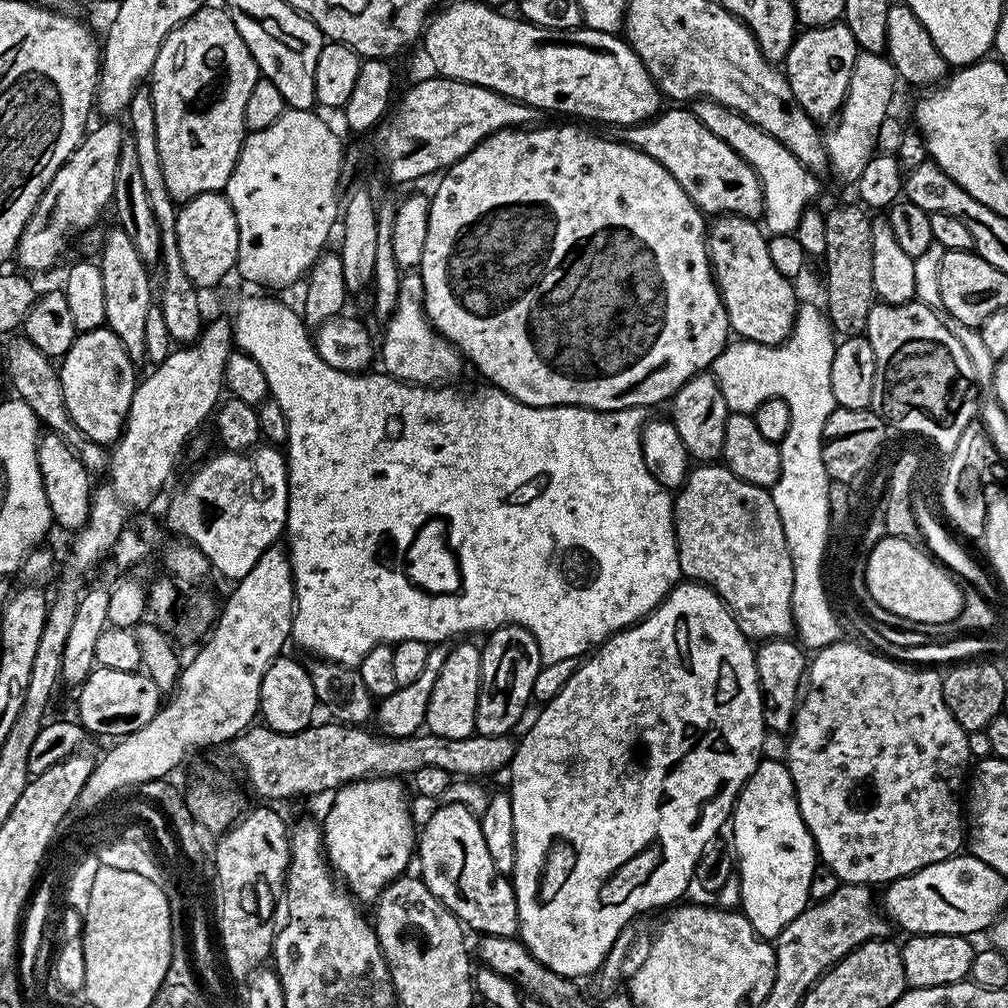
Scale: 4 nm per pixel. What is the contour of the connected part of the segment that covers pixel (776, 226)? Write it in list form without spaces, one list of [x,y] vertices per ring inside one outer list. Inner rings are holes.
[[[698,100],[695,101],[694,111],[710,134],[718,134],[718,138],[731,146],[752,167],[754,174],[758,174],[764,195],[763,227],[773,236],[795,233],[803,212],[820,192],[820,184],[816,181],[819,179],[804,168],[802,162],[798,162],[798,158],[794,158],[794,154],[782,146],[782,142],[766,135],[744,116],[731,112],[726,106],[716,104],[713,100]]]

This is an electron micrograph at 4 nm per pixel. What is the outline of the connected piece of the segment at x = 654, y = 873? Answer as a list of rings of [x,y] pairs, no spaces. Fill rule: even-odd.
[[[681,582],[640,623],[615,632],[591,655],[581,659],[566,686],[562,686],[555,698],[541,708],[544,709],[533,722],[532,729],[524,737],[519,737],[516,757],[510,765],[516,851],[510,881],[517,898],[518,939],[539,964],[554,974],[581,978],[603,969],[608,951],[620,933],[629,927],[628,923],[635,918],[636,912],[648,912],[651,908],[667,909],[681,899],[679,896],[687,890],[688,884],[690,888],[693,883],[702,850],[706,850],[708,843],[721,835],[720,827],[729,823],[732,807],[736,805],[742,786],[750,774],[754,774],[756,765],[762,759],[762,740],[766,729],[760,679],[756,676],[756,653],[732,611],[714,589],[706,584]]]

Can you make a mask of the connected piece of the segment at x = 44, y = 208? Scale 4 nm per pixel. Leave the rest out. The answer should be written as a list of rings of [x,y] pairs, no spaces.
[[[108,118],[96,129],[89,131],[81,140],[79,146],[72,151],[70,158],[64,165],[56,171],[54,178],[48,184],[47,190],[40,195],[40,200],[36,208],[32,211],[32,217],[26,222],[22,230],[20,240],[16,243],[14,253],[15,263],[20,263],[29,273],[44,272],[47,268],[52,268],[60,260],[60,255],[68,248],[72,236],[87,233],[93,227],[92,224],[104,212],[104,207],[113,203],[115,194],[115,178],[118,177],[119,156],[122,154],[122,146],[126,141],[126,128],[123,123],[116,118]]]

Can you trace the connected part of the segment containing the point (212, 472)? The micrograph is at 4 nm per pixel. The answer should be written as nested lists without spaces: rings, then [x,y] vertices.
[[[256,446],[246,452],[220,450],[188,481],[168,504],[168,524],[185,541],[193,544],[209,559],[211,567],[229,582],[241,580],[267,548],[273,547],[288,522],[288,465],[286,456],[276,446]]]

